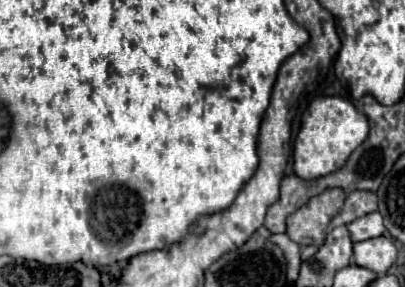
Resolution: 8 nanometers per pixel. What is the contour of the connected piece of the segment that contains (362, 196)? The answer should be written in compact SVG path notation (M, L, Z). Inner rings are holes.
M352 191L344 201L342 211L330 221L328 229L338 227L338 225L348 225L354 219L358 219L362 215L368 215L368 213L372 213L376 209L378 209L376 193L372 193L372 191Z

